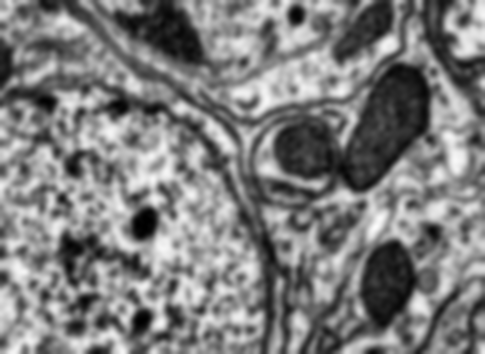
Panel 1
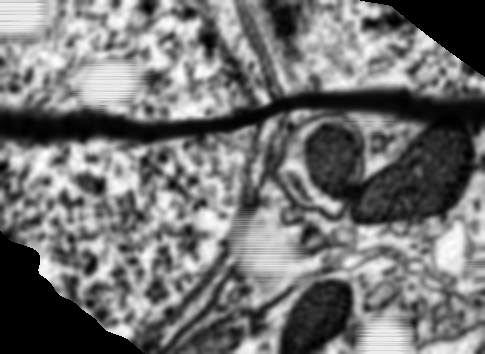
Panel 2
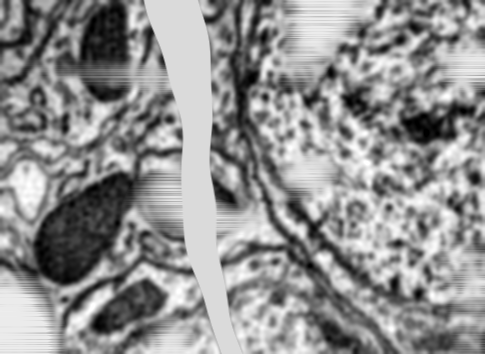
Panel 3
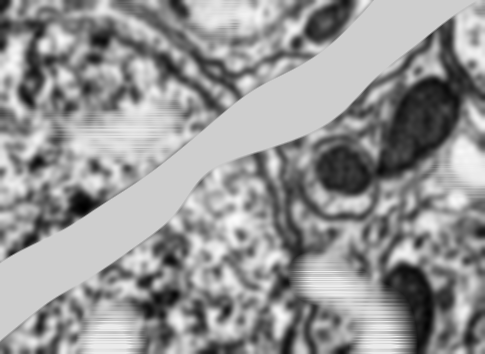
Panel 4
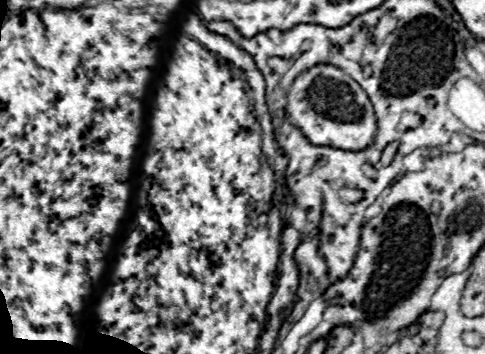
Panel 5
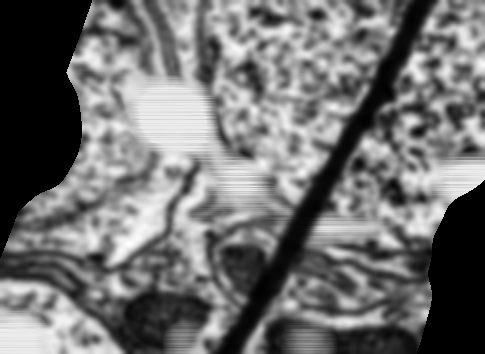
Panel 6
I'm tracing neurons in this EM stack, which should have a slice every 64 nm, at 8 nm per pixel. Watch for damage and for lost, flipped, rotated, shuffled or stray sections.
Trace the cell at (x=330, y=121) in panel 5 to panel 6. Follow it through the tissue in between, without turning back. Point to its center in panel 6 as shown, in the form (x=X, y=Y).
(x=255, y=271)

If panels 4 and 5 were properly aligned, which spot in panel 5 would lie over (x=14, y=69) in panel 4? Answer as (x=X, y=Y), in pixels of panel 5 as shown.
(x=56, y=48)

